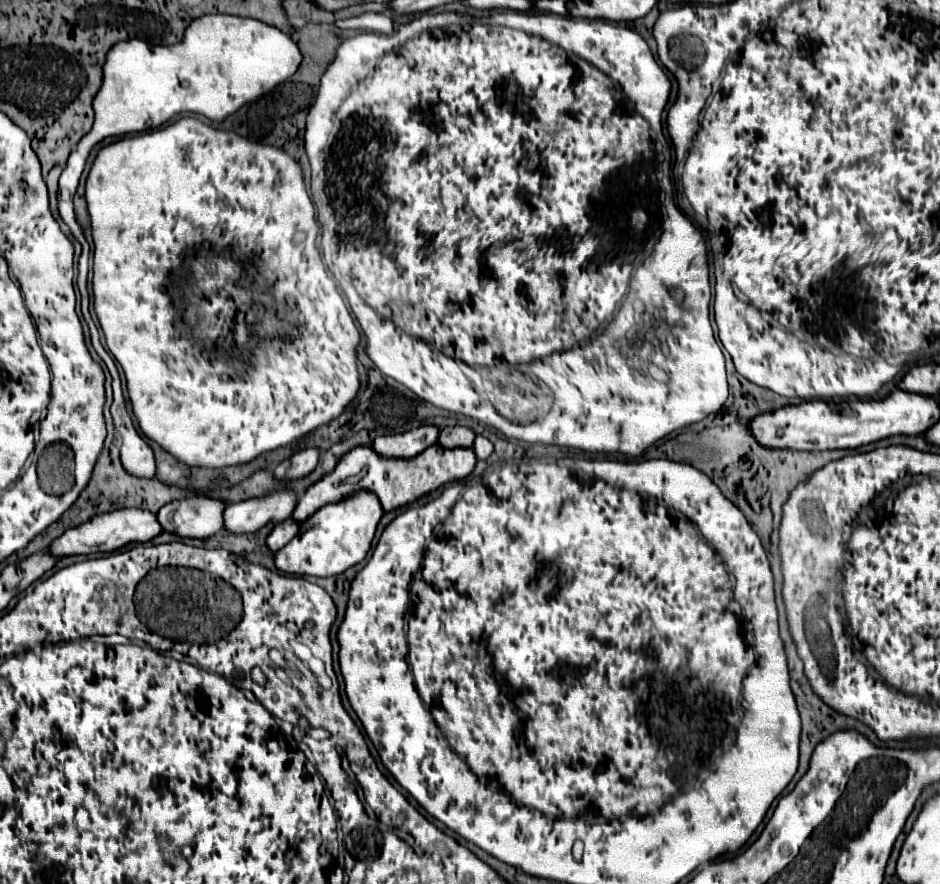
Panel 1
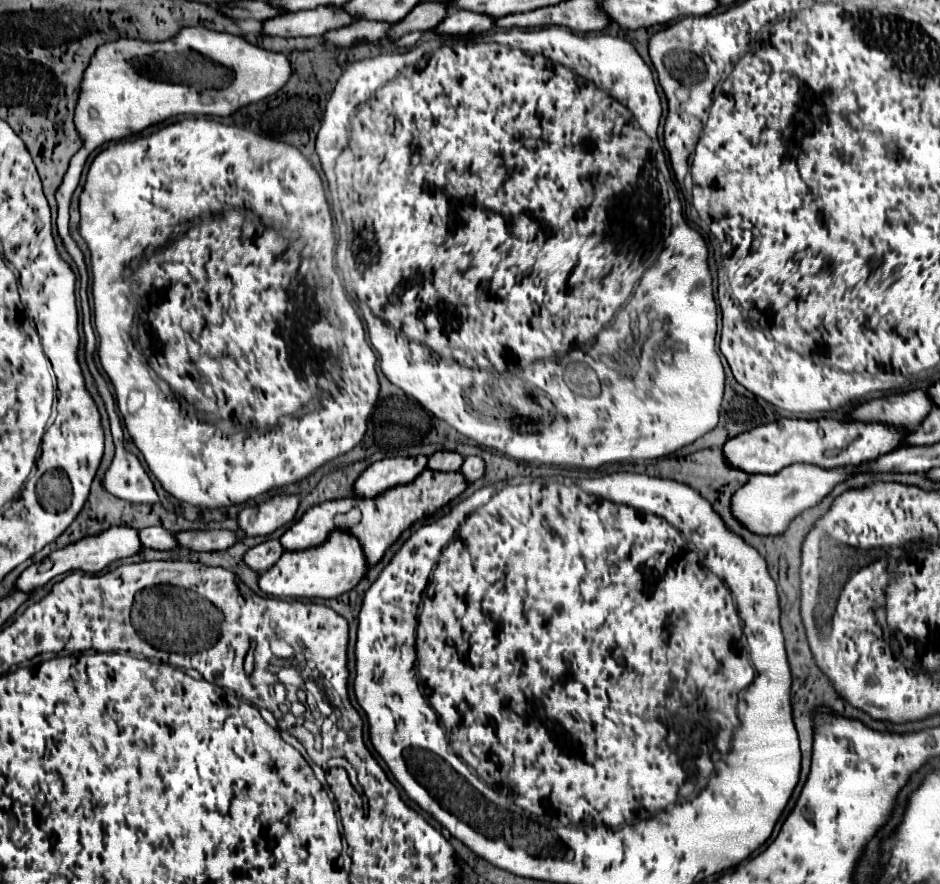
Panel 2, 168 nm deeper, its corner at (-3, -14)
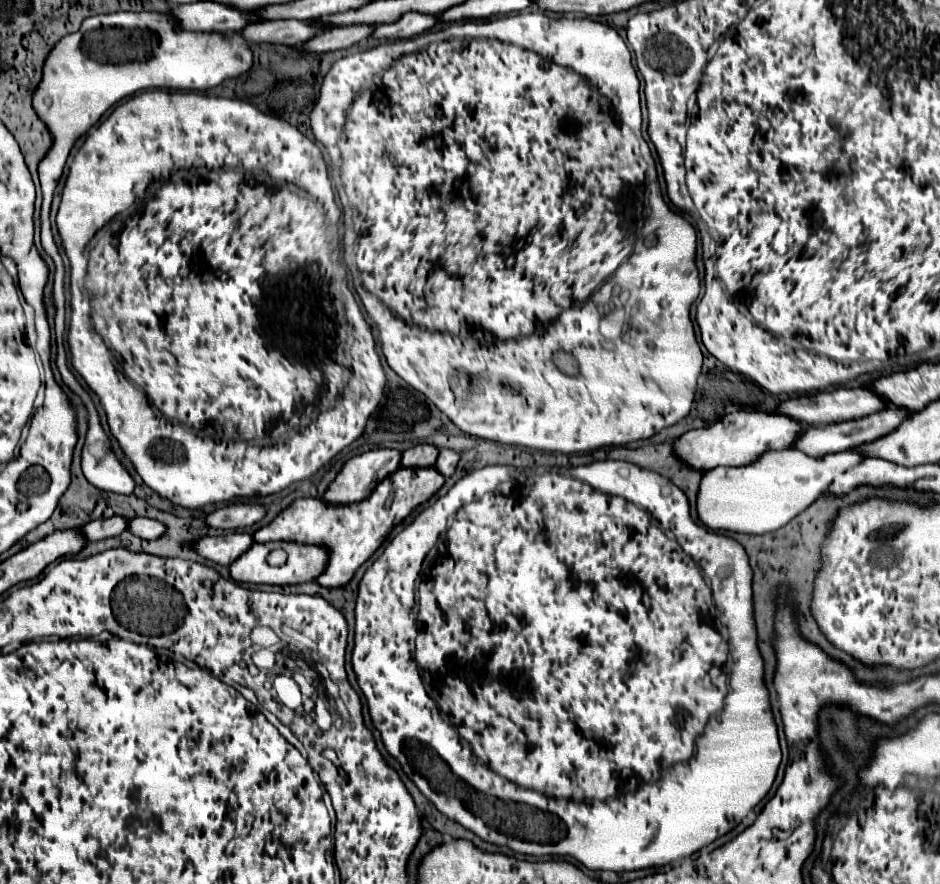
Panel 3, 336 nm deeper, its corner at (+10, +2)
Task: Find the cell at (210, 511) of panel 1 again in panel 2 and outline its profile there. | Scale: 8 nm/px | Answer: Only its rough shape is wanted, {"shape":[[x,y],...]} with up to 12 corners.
{"shape":[[144,528],[144,548],[176,548],[176,532],[166,528]]}

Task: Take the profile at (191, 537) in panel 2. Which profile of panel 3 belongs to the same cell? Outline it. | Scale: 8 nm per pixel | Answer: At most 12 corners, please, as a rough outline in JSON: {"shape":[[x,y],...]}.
{"shape":[[151,518],[127,520],[127,530],[143,540],[157,540],[165,526]]}

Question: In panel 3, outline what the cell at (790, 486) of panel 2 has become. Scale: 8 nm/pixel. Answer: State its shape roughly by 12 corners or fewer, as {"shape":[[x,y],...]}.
{"shape":[[767,450],[713,468],[697,492],[711,530],[767,534],[807,510],[855,450]]}

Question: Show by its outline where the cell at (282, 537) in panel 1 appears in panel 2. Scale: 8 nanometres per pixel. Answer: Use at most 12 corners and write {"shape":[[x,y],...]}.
{"shape":[[280,540],[250,548],[244,562],[266,572],[284,554]]}

